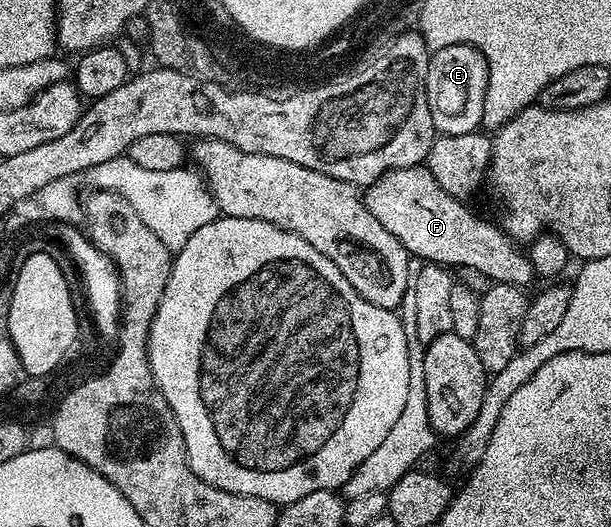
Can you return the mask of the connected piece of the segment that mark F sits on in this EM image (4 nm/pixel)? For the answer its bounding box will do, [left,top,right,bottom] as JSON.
[363,165,535,287]

